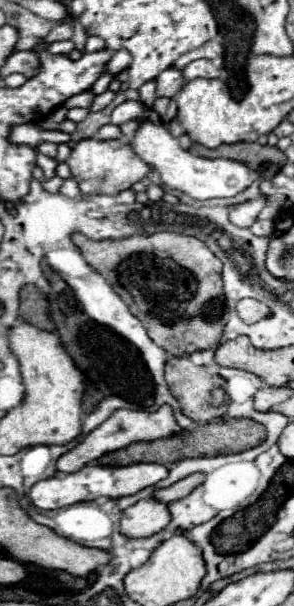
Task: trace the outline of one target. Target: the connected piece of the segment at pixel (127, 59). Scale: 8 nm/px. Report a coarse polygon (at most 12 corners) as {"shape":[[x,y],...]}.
{"shape":[[117,50],[107,62],[105,74],[115,78],[129,68],[131,54]]}

